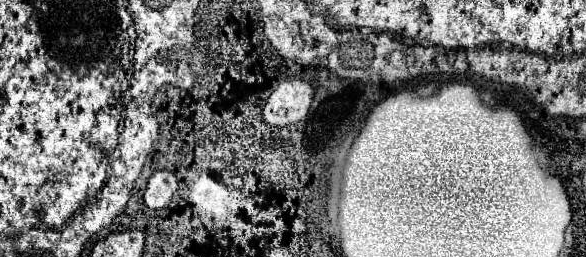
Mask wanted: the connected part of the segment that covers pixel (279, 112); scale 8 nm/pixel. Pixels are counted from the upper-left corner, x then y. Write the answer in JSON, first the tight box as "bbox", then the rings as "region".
{"bbox":[261,79,313,127],"region":[[[301,79],[281,81],[269,95],[261,119],[271,127],[295,127],[295,123],[308,121],[309,117],[305,119],[305,115],[309,111],[311,99],[313,87],[307,81]]]}

